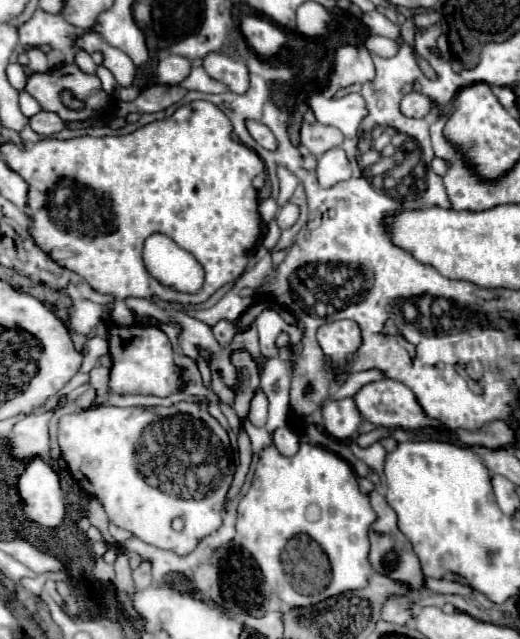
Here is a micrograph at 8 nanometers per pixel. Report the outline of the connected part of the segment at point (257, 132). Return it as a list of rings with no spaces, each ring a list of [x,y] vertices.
[[[248,121],[246,127],[248,127],[250,135],[254,137],[254,141],[256,141],[258,145],[262,145],[262,147],[268,149],[268,151],[276,151],[276,149],[278,149],[278,141],[276,141],[274,133],[272,133],[266,125],[262,125],[262,123],[258,123],[258,121]]]

